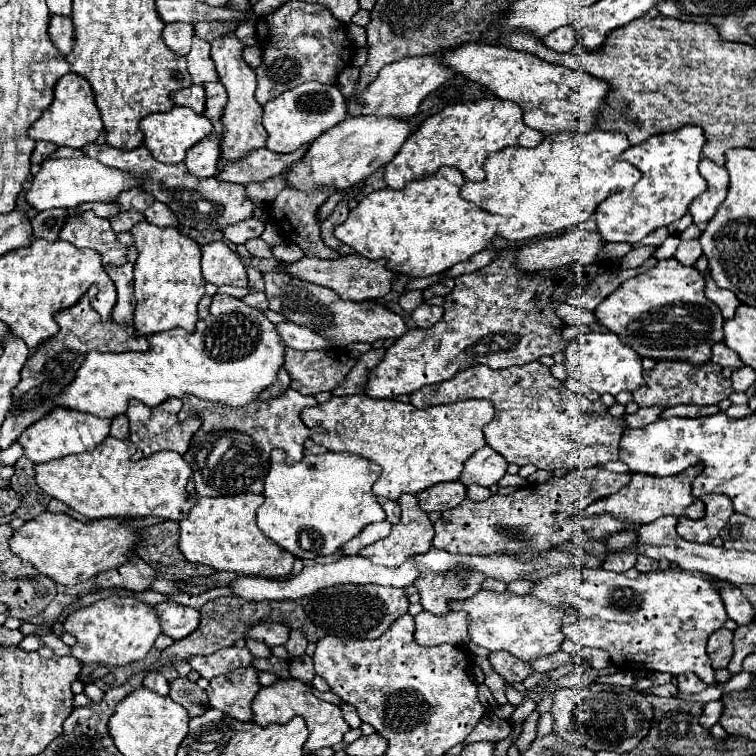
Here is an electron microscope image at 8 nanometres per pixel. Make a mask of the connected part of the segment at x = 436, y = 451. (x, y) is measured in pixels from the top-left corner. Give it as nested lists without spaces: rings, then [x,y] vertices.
[[[367,395],[331,397],[331,401],[307,407],[301,411],[301,419],[307,427],[321,427],[323,433],[313,433],[311,439],[335,453],[355,453],[381,465],[381,477],[373,485],[373,495],[383,495],[397,501],[403,493],[419,493],[441,481],[457,481],[463,463],[485,445],[483,427],[493,419],[491,401],[457,401],[449,405],[435,405],[429,409],[415,409],[411,403],[379,401]]]

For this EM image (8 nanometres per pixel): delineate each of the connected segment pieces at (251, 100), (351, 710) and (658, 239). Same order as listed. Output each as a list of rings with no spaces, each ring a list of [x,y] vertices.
[[[233,33],[223,35],[211,43],[211,59],[215,61],[219,81],[223,83],[229,95],[229,101],[221,115],[223,139],[221,139],[221,159],[219,159],[217,171],[221,171],[227,163],[237,163],[239,159],[243,159],[243,155],[249,155],[251,151],[265,147],[265,141],[267,141],[267,131],[261,123],[263,107],[255,101],[255,87],[257,87],[255,71],[247,67],[247,63],[241,57],[241,51],[243,51],[243,45],[239,43],[239,39],[235,39]]]
[[[341,703],[341,711],[343,711],[345,721],[347,721],[351,727],[359,727],[359,725],[361,725],[361,719],[359,719],[359,715],[357,715],[357,711],[355,711],[355,707],[353,707],[353,705]]]
[[[659,227],[657,231],[653,231],[653,233],[649,233],[643,241],[639,241],[639,243],[635,243],[633,247],[639,247],[639,245],[655,245],[655,247],[659,247],[665,239],[667,239],[667,235],[669,235],[669,231],[667,231],[667,227]]]

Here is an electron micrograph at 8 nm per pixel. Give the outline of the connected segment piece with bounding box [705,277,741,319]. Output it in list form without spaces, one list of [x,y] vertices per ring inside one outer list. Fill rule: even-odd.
[[[707,277],[705,295],[707,295],[707,297],[709,297],[709,299],[711,299],[719,309],[721,309],[721,313],[723,313],[723,317],[725,317],[725,319],[731,319],[731,317],[735,315],[737,307],[741,305],[741,303],[739,303],[739,299],[737,299],[731,291],[719,289],[711,277]]]

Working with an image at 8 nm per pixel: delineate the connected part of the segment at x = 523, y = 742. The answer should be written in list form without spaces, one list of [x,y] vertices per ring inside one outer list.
[[[533,711],[533,713],[525,719],[525,723],[523,723],[523,733],[521,733],[521,737],[517,739],[517,743],[515,743],[515,747],[517,747],[519,751],[525,751],[525,749],[531,747],[531,743],[535,741],[535,737],[537,737],[537,719],[539,719],[537,711]]]

